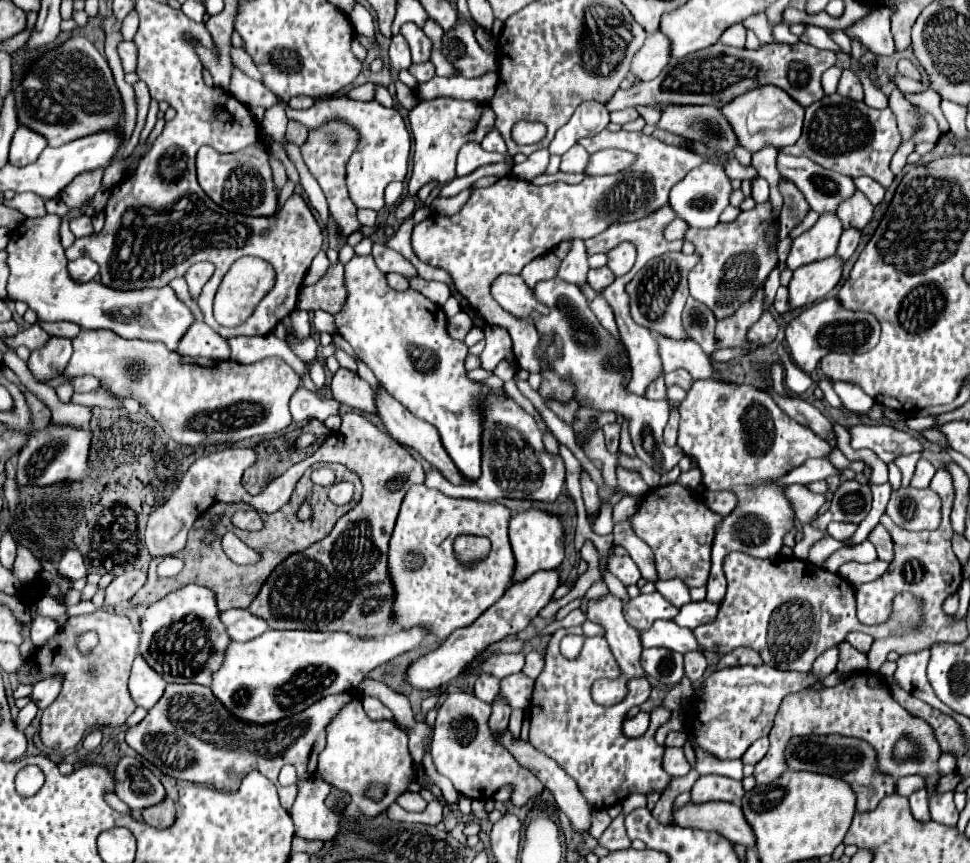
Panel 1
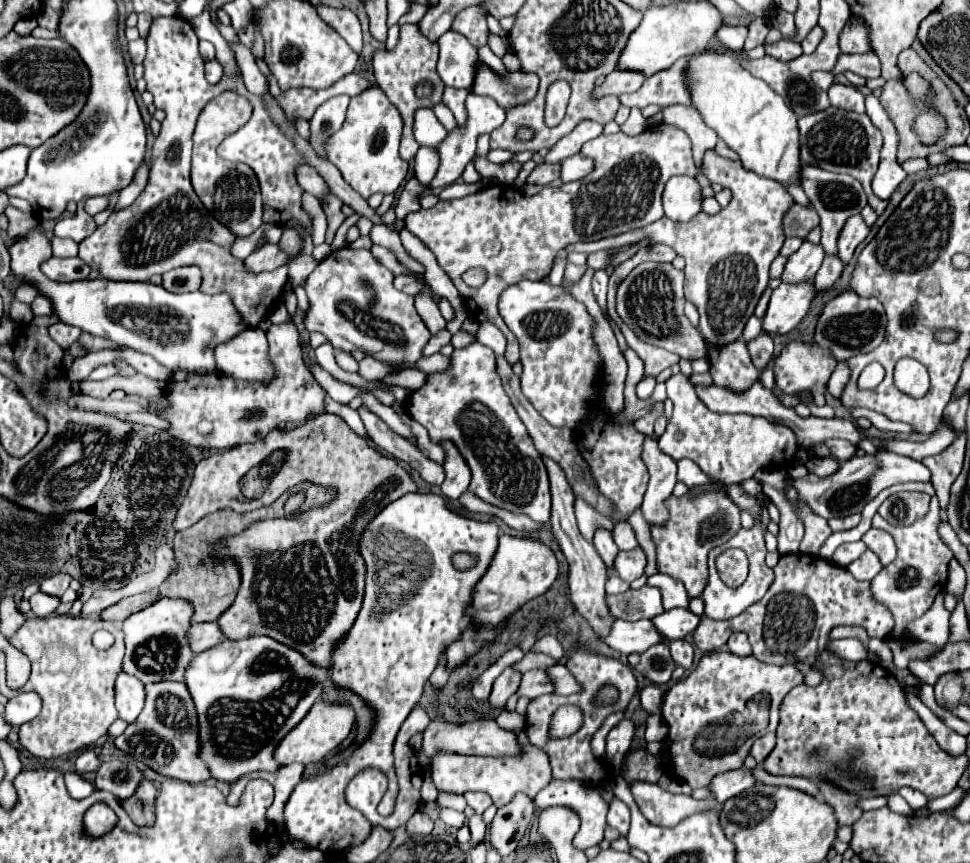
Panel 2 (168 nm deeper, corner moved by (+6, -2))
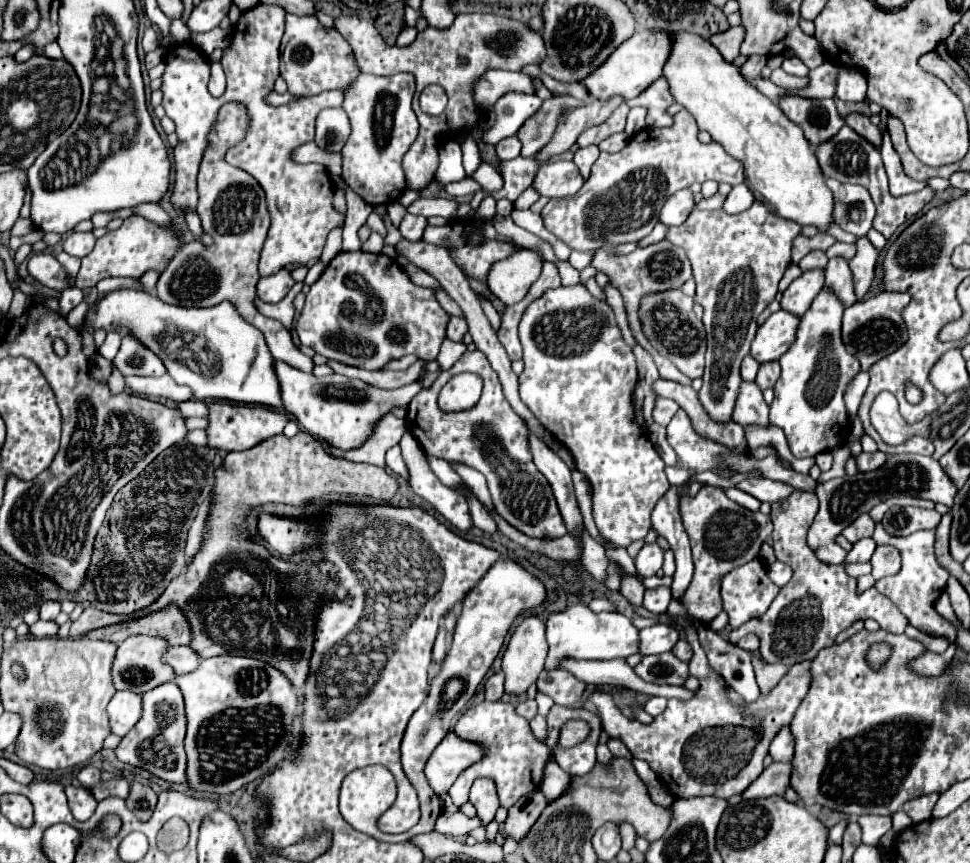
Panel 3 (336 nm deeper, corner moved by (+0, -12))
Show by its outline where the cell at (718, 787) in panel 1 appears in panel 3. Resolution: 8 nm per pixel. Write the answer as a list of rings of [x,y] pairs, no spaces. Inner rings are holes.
[[[773,762],[771,766],[767,766],[759,778],[753,782],[753,786],[749,786],[745,790],[743,800],[753,800],[753,798],[767,798],[773,794],[783,794],[785,788],[789,786],[789,774],[791,774],[791,764],[779,764]]]

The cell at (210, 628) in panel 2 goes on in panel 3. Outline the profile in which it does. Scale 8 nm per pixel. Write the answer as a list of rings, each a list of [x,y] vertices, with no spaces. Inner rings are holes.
[[[171,646],[165,654],[165,662],[171,664],[177,674],[187,674],[199,666],[201,658],[191,646]]]

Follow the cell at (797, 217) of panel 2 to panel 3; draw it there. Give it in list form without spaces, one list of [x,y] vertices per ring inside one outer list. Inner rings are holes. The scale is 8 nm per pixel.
[[[813,250],[813,252],[809,252],[801,262],[799,262],[799,266],[801,266],[801,270],[811,270],[811,268],[825,268],[827,266],[827,256],[825,256],[825,252],[823,250]]]

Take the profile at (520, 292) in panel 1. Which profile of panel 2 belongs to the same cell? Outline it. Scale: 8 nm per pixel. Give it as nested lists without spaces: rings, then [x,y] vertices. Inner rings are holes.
[[[547,280],[513,284],[503,292],[499,312],[521,346],[523,394],[551,426],[577,430],[579,454],[589,464],[599,494],[613,504],[611,520],[615,524],[627,522],[641,506],[649,482],[647,466],[641,458],[645,436],[631,422],[619,424],[599,408],[605,366],[593,340],[593,316],[563,286],[551,286]]]

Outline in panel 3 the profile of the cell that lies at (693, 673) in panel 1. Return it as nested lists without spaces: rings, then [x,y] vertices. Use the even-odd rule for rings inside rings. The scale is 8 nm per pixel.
[[[679,640],[677,644],[675,644],[675,648],[673,648],[673,654],[679,658],[679,660],[683,660],[683,662],[689,662],[689,658],[693,656],[693,650],[691,650],[691,646],[687,644],[687,640]]]

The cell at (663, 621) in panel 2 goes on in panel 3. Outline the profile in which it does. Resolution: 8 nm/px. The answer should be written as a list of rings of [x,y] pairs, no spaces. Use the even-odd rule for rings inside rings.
[[[657,624],[651,628],[641,630],[641,654],[661,654],[667,650],[673,650],[677,640],[681,638],[679,630],[667,624]]]

